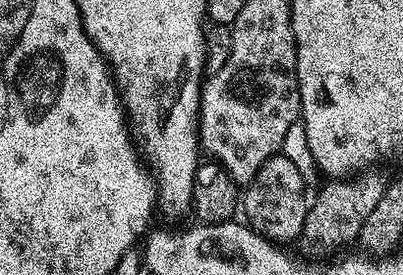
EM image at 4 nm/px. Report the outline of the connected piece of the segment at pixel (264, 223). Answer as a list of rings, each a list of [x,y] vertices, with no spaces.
[[[280,154],[267,158],[267,162],[259,166],[255,178],[244,189],[239,200],[243,212],[245,208],[244,219],[249,227],[260,236],[282,246],[288,245],[288,240],[298,239],[311,203],[310,193],[305,193],[305,180],[306,173],[301,172],[299,166],[291,162],[291,158]]]

